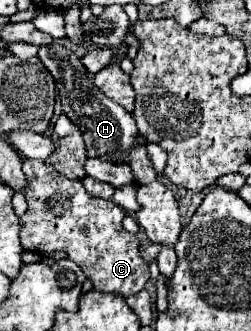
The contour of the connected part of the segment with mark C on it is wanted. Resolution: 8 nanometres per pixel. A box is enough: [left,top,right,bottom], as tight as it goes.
[19,158,151,298]

